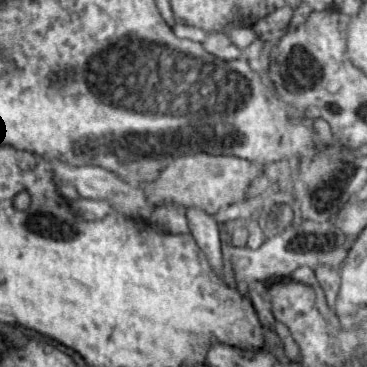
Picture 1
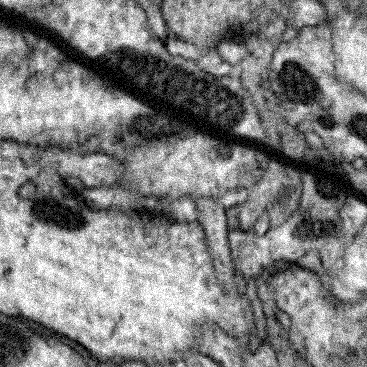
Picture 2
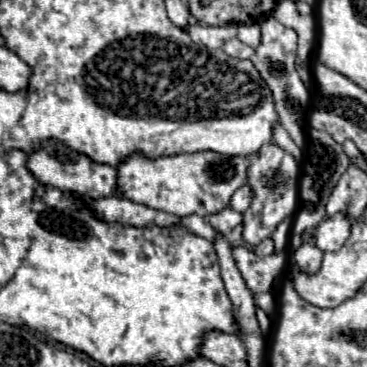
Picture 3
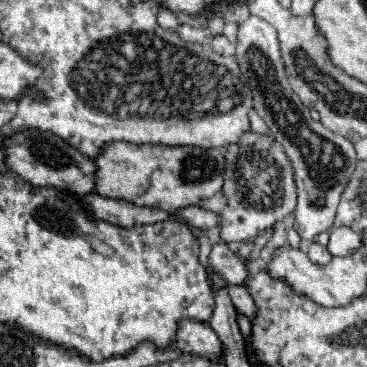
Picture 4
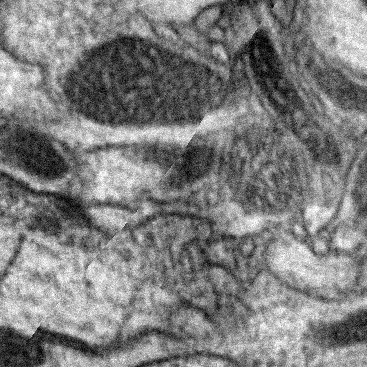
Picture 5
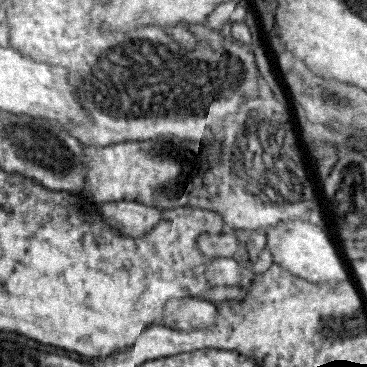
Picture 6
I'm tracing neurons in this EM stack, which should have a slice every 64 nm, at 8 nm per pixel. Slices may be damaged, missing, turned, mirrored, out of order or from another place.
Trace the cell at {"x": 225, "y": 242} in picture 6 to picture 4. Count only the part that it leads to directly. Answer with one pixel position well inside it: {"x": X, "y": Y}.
{"x": 235, "y": 269}

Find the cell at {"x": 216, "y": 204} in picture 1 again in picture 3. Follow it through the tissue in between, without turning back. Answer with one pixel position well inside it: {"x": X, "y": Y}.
{"x": 180, "y": 185}

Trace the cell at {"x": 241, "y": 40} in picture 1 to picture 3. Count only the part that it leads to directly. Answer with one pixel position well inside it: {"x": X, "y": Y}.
{"x": 249, "y": 34}

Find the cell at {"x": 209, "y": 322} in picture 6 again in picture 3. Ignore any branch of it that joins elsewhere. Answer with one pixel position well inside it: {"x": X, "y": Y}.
{"x": 225, "y": 349}

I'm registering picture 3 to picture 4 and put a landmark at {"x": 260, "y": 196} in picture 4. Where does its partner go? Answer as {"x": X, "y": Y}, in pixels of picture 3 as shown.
{"x": 273, "y": 198}

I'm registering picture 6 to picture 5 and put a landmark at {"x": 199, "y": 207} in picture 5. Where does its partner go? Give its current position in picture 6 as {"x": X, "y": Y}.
{"x": 210, "y": 200}

